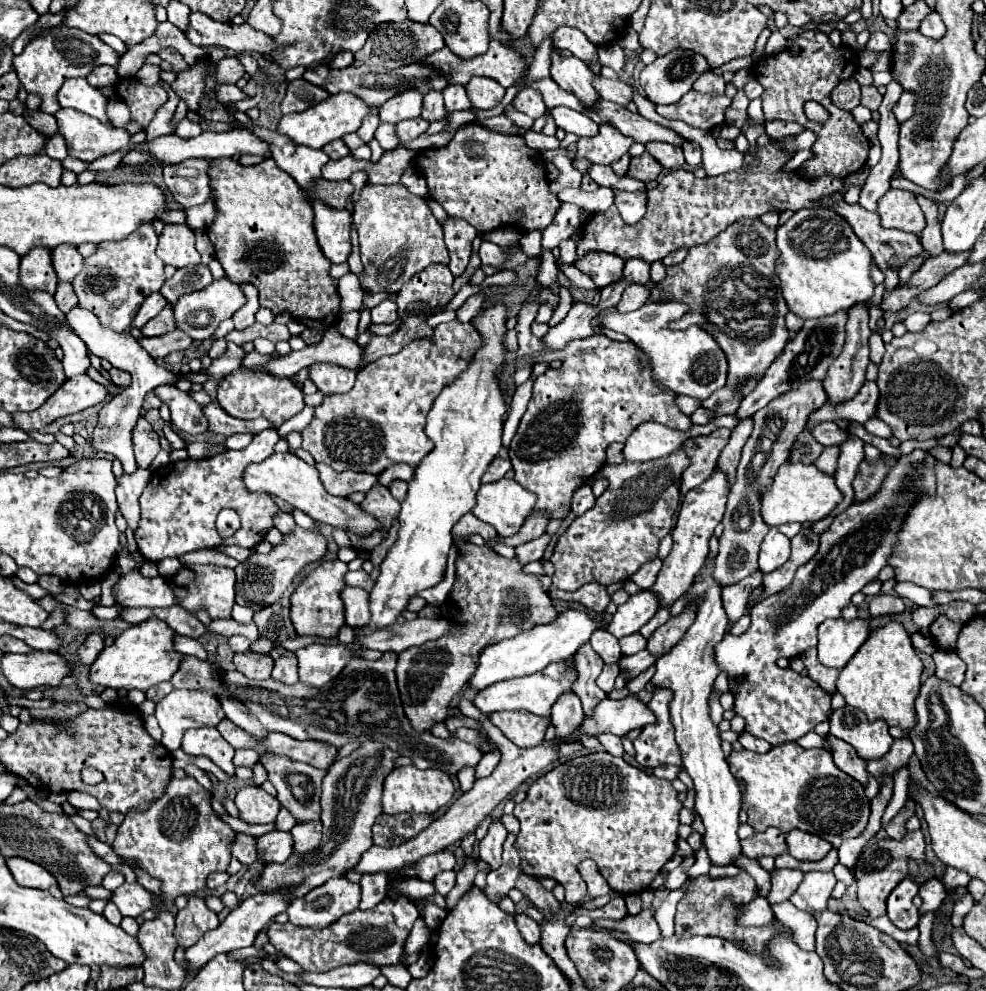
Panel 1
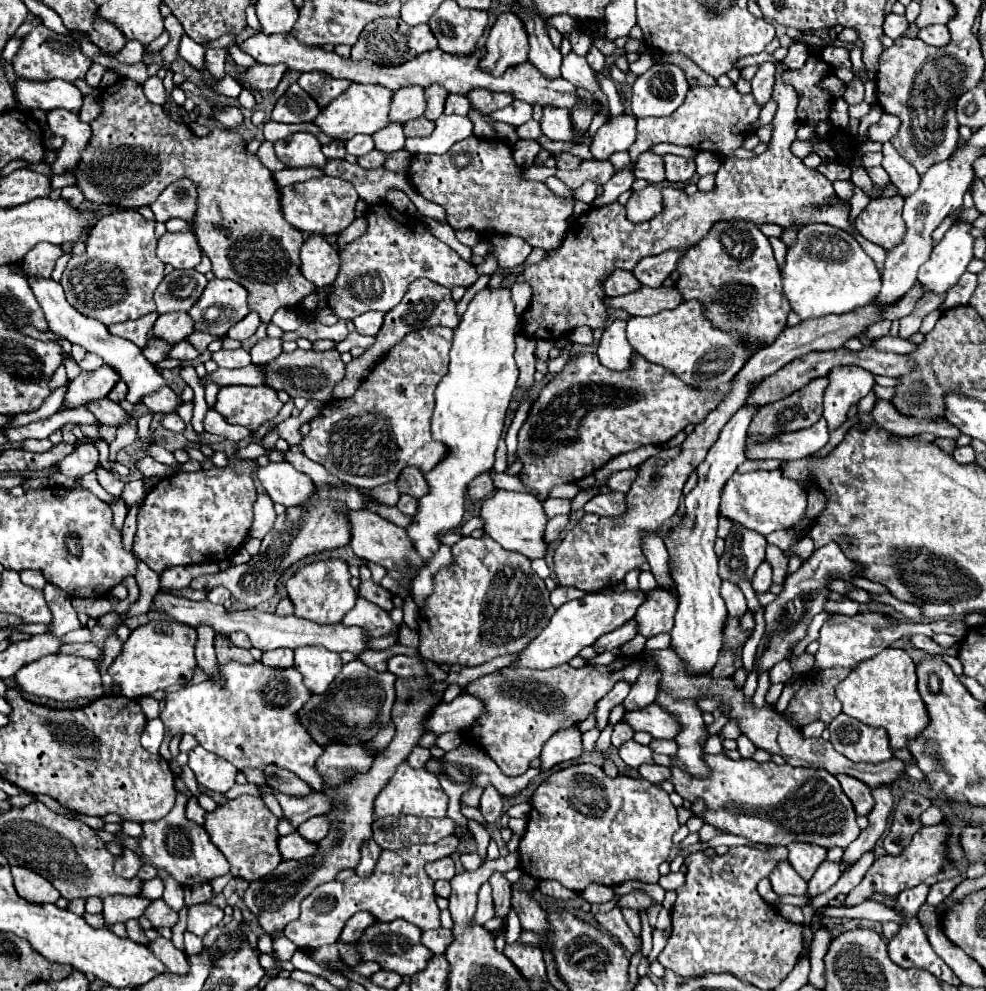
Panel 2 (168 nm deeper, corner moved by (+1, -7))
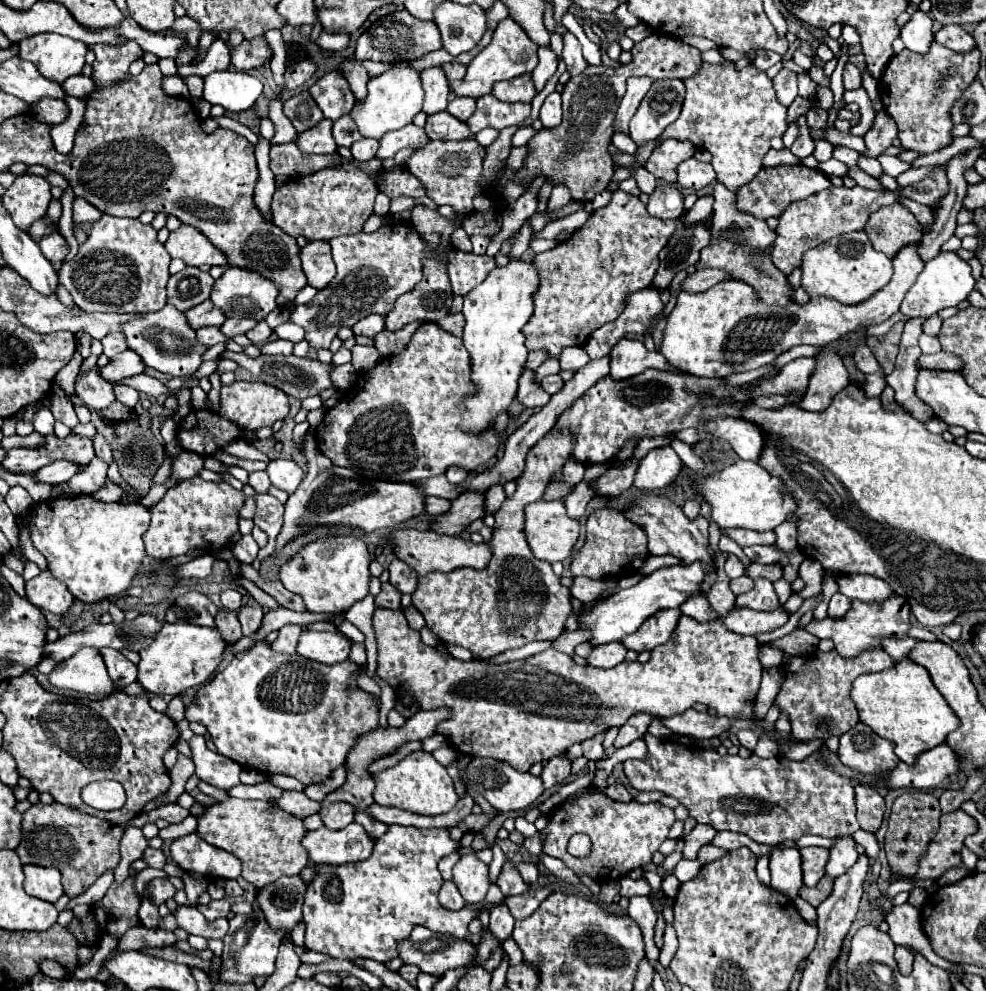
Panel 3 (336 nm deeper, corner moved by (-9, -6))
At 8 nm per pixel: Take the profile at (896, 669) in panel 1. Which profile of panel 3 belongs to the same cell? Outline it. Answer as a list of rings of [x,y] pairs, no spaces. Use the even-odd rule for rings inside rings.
[[[910,659],[876,675],[860,675],[852,687],[852,699],[858,707],[860,721],[880,737],[894,741],[896,755],[908,765],[914,765],[920,753],[942,745],[948,733],[960,727],[958,715],[934,687],[928,671]]]

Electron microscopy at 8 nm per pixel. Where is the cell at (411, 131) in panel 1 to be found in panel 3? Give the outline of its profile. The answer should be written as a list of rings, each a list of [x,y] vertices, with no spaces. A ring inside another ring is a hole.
[[[440,111],[440,113],[430,115],[428,121],[426,121],[424,131],[426,131],[426,135],[430,139],[454,139],[454,141],[462,141],[466,137],[472,137],[470,129],[466,129],[466,123],[458,121],[448,111]]]

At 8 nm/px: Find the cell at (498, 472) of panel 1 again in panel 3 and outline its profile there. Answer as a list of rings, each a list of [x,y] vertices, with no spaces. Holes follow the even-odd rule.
[[[466,491],[450,507],[448,513],[432,517],[430,529],[440,535],[460,535],[472,521],[484,515],[484,495]]]

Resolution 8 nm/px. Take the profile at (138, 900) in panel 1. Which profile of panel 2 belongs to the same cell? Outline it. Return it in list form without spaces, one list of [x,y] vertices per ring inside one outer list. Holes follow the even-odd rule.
[[[162,898],[160,900],[152,900],[150,906],[144,910],[144,916],[152,922],[154,928],[158,928],[158,926],[172,928],[178,922],[178,914]]]

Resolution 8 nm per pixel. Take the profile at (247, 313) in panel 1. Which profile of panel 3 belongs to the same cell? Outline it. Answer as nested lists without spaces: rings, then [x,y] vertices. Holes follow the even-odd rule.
[[[258,321],[258,325],[246,333],[246,337],[248,337],[254,345],[262,345],[262,343],[266,343],[266,341],[270,339],[270,335],[272,335],[272,329],[268,327],[266,321]]]

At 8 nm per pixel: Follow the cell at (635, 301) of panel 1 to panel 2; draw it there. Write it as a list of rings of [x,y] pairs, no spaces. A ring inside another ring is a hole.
[[[616,318],[610,328],[604,330],[596,354],[600,362],[610,370],[626,370],[630,366],[632,346],[626,340],[626,320]]]

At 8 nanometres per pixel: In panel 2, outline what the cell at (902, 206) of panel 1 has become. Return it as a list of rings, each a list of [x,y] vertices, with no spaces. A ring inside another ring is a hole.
[[[902,196],[870,200],[870,204],[856,218],[858,232],[866,240],[880,244],[886,250],[892,250],[904,240],[906,234],[906,222],[902,220],[900,214],[902,206],[904,206]]]

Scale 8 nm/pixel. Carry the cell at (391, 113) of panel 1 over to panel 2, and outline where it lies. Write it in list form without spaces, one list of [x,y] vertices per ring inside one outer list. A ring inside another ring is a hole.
[[[408,86],[408,88],[396,90],[392,96],[392,106],[390,106],[390,122],[404,124],[412,118],[422,116],[424,108],[426,108],[424,88]]]

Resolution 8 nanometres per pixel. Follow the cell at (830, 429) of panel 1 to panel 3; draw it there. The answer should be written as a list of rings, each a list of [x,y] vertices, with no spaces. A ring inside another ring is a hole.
[[[716,417],[706,423],[706,433],[714,439],[726,441],[740,459],[756,461],[764,449],[766,435],[754,423],[736,417]]]

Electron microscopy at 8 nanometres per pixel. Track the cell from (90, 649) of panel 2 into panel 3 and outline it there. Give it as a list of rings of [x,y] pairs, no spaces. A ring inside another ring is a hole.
[[[102,649],[100,651],[104,661],[106,661],[106,667],[108,667],[108,673],[112,677],[114,683],[118,685],[130,685],[136,681],[136,665],[126,659],[120,651],[114,651],[114,649]]]

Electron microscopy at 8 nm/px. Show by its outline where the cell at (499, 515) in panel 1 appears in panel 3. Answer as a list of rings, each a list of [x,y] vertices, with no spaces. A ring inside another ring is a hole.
[[[540,499],[526,507],[526,539],[536,559],[548,561],[548,563],[568,559],[578,541],[578,535],[580,535],[580,521],[574,521],[572,517],[568,517],[564,501],[542,501]]]

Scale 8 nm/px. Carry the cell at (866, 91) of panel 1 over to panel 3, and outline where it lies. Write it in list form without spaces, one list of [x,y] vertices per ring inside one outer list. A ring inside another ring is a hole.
[[[846,63],[846,67],[844,67],[844,87],[846,89],[858,89],[858,87],[862,87],[860,71],[852,63]]]

